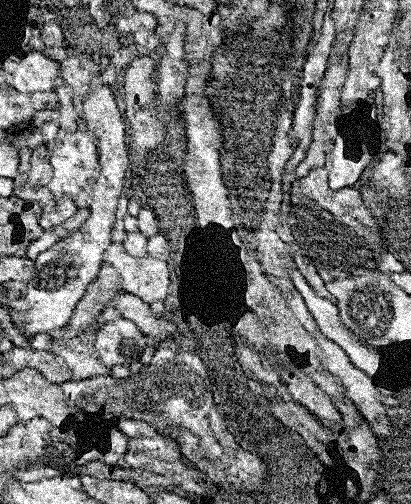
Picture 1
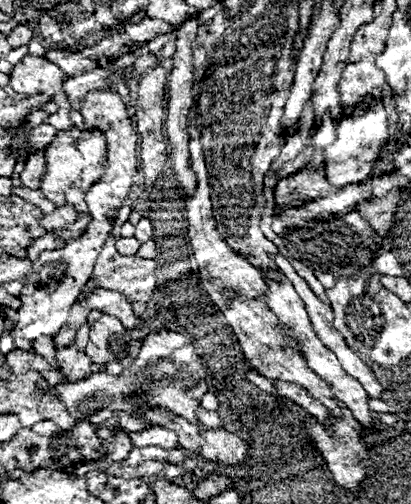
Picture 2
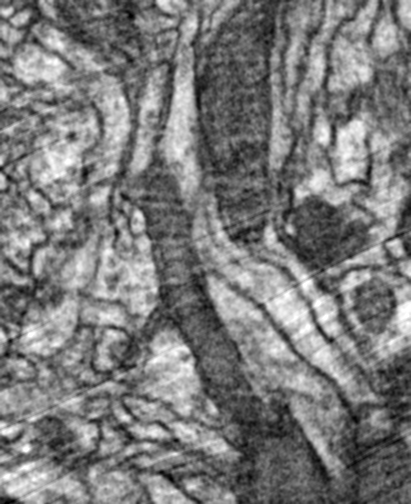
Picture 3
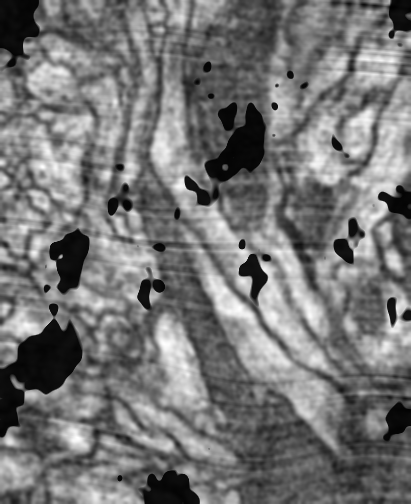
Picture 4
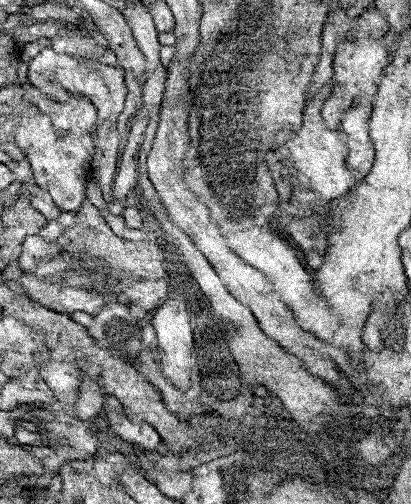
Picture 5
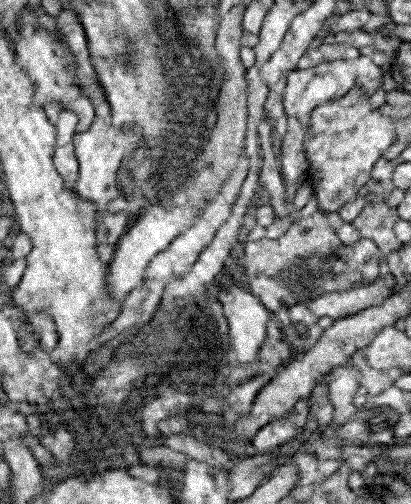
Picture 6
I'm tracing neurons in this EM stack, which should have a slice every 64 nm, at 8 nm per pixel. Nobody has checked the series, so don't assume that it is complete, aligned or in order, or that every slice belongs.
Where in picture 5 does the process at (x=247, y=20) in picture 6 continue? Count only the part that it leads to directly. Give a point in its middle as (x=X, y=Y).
(x=162, y=17)

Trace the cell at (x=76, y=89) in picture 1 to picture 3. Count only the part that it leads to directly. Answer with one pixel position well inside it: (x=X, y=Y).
(x=85, y=60)

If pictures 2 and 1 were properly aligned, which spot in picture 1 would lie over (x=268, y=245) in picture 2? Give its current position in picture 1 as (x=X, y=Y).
(x=276, y=240)

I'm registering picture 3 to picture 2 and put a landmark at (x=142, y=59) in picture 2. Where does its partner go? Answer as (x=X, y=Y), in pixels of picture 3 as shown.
(x=149, y=53)

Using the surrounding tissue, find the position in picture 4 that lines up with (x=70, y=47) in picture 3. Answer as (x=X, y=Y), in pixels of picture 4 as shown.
(x=73, y=55)

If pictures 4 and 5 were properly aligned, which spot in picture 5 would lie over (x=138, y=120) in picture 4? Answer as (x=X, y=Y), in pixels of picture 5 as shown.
(x=139, y=128)

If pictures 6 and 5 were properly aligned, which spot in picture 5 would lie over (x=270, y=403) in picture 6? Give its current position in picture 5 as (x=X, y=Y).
(x=146, y=401)

